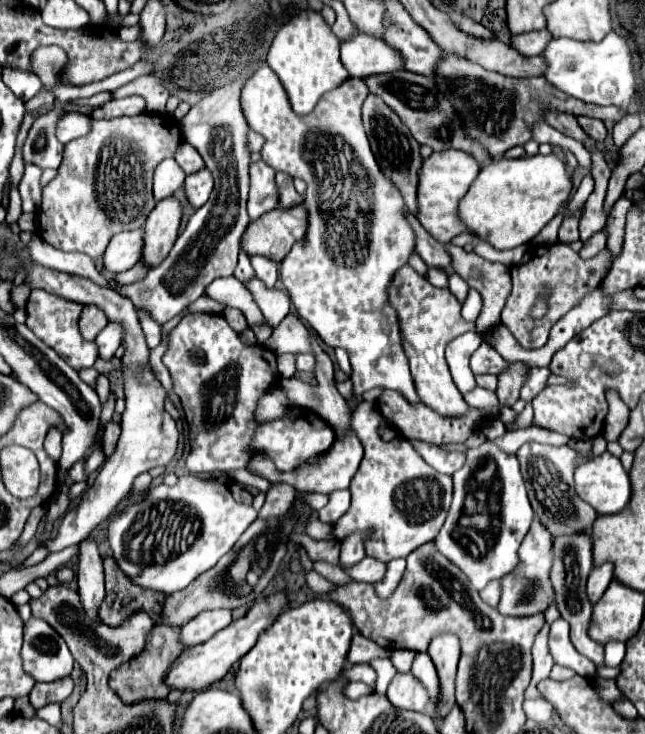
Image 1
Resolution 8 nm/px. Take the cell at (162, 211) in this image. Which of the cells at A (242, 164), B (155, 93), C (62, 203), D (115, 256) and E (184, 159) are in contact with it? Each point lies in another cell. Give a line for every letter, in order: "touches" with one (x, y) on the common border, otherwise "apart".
A: touches (167, 255)
B: apart
C: touches (149, 214)
D: touches (142, 244)
E: apart

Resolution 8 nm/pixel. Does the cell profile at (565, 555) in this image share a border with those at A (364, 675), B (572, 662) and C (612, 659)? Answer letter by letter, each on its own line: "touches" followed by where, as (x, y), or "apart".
A: apart
B: touches (573, 644)
C: touches (603, 656)

